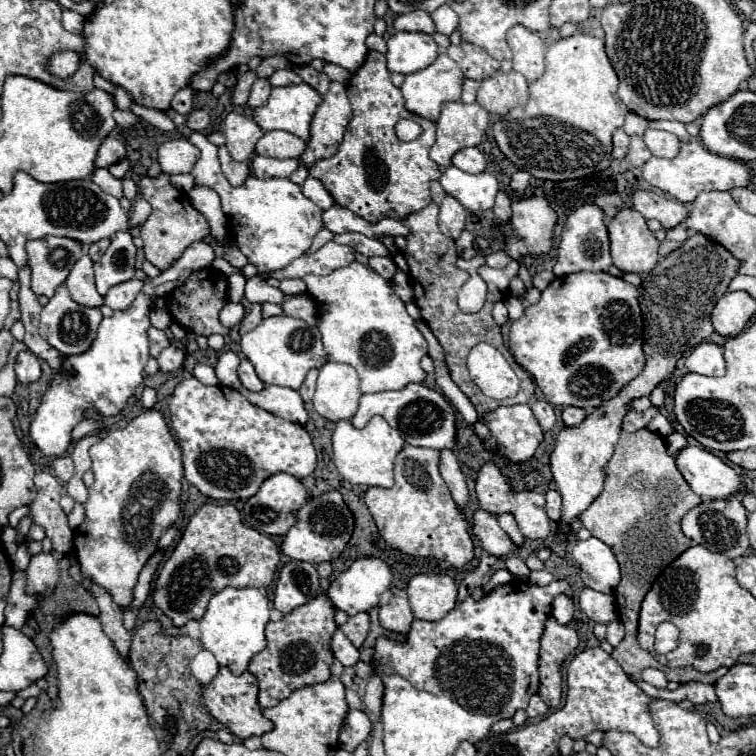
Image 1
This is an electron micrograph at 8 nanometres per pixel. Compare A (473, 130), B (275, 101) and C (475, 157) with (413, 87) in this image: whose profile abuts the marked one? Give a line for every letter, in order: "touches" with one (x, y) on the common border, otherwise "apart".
A: touches (441, 107)
B: apart
C: apart

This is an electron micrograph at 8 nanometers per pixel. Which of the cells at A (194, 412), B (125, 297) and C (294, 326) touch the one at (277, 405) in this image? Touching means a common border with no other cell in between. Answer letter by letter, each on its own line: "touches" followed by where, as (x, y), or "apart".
A: touches (270, 411)
B: apart
C: touches (283, 386)

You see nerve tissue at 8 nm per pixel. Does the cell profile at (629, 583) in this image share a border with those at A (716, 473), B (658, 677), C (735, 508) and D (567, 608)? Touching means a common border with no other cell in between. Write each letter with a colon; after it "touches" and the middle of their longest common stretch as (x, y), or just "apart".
A: touches (686, 480)
B: touches (655, 668)
C: touches (681, 521)
D: apart

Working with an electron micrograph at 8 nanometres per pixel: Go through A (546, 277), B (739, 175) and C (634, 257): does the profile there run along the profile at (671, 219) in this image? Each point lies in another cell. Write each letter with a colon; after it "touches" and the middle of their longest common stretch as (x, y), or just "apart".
A: apart
B: touches (668, 195)
C: touches (638, 211)

